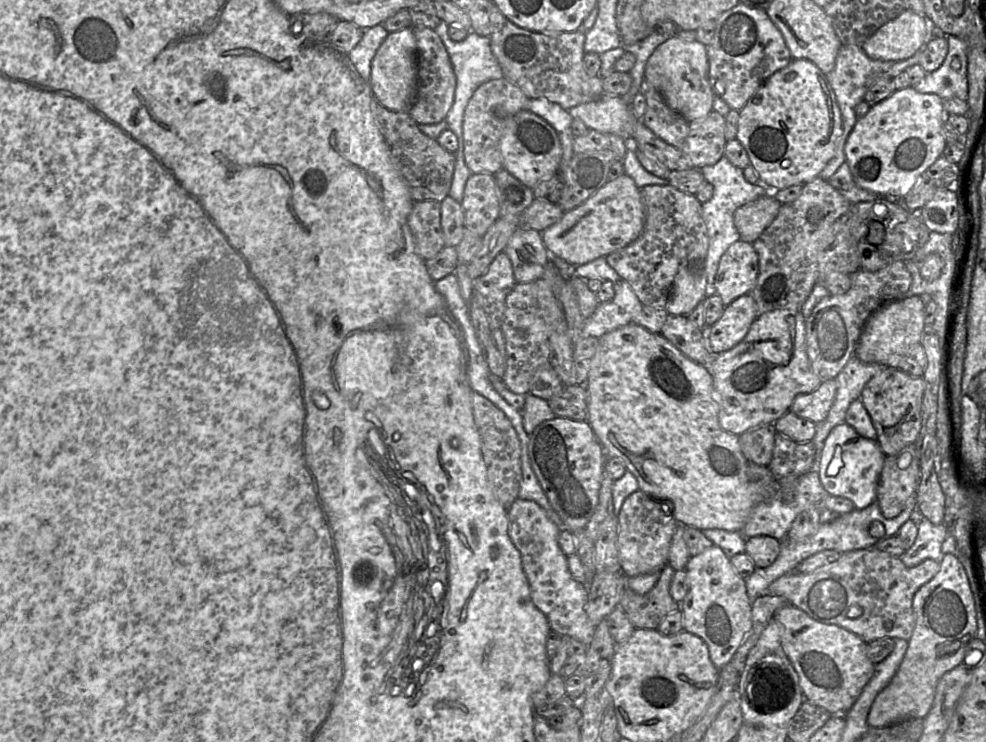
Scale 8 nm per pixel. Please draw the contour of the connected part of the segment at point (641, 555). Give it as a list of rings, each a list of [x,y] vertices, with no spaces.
[[[639,489],[625,499],[617,518],[621,572],[629,578],[661,571],[667,565],[672,536],[678,524],[669,504]]]

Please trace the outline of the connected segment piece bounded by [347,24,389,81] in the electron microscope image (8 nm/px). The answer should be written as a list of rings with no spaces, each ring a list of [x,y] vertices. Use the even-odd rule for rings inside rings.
[[[383,24],[363,30],[361,41],[347,54],[347,57],[359,75],[364,80],[369,81],[372,60],[389,32],[384,28]]]

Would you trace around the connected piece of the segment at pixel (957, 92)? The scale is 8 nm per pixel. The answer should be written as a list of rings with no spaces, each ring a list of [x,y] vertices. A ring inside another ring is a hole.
[[[946,35],[948,53],[942,65],[926,76],[913,88],[920,93],[936,94],[942,99],[968,99],[967,43],[954,36]]]

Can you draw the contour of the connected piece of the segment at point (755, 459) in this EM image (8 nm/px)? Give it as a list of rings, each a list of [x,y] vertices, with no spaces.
[[[774,423],[741,434],[740,446],[746,459],[760,466],[768,466],[773,456],[776,434]]]

